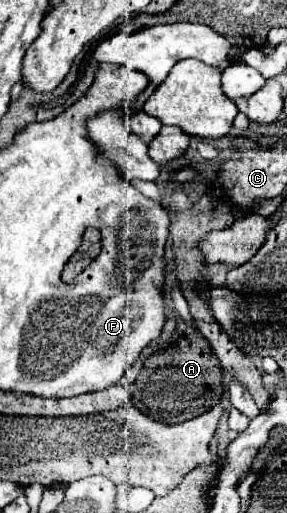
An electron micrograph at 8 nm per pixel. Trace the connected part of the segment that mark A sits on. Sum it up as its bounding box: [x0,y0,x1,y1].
[130,318,224,424]

